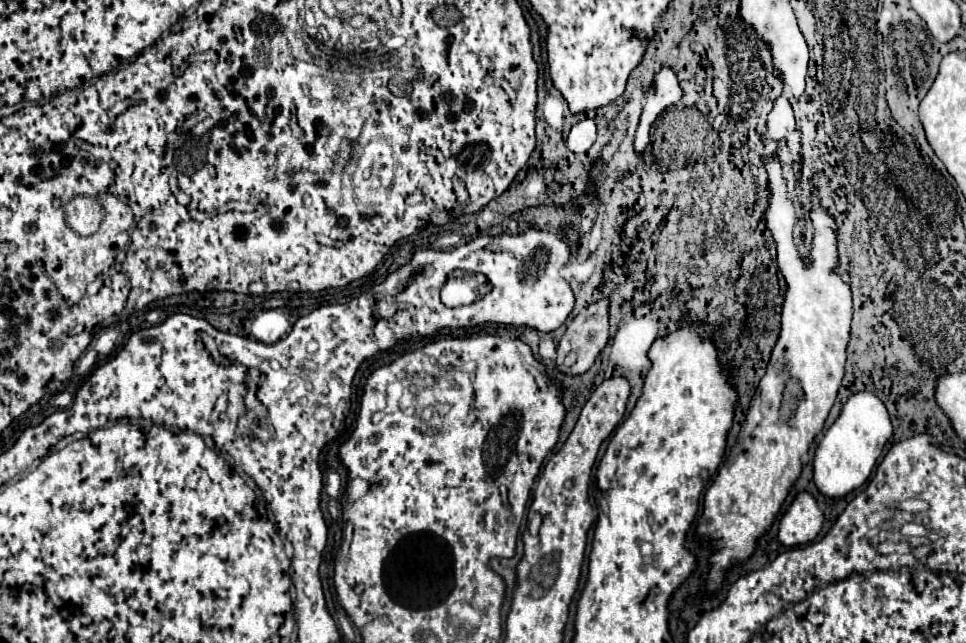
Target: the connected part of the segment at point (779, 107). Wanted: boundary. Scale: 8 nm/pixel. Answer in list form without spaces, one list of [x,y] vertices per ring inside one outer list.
[[[779,94],[773,102],[773,110],[767,116],[767,126],[765,126],[765,134],[763,140],[765,142],[773,142],[779,144],[781,140],[787,138],[787,134],[795,128],[795,116],[793,116],[793,108],[787,100],[785,94]]]

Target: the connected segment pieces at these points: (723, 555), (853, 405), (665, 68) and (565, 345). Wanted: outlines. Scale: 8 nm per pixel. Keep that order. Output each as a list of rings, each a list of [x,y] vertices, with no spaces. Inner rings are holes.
[[[773,154],[771,160],[763,158],[763,168],[767,172],[769,190],[763,218],[777,244],[777,264],[781,276],[785,278],[787,292],[781,308],[779,340],[773,346],[765,376],[759,382],[755,400],[749,408],[745,424],[741,426],[735,446],[703,498],[703,516],[697,532],[715,540],[717,546],[717,552],[711,556],[711,568],[705,584],[705,588],[711,592],[721,586],[725,568],[753,554],[757,538],[769,530],[775,514],[789,494],[791,484],[799,478],[801,454],[809,450],[815,434],[821,432],[841,386],[853,314],[851,288],[837,272],[833,272],[839,266],[835,218],[821,208],[821,202],[817,202],[817,190],[813,184],[809,184],[813,210],[807,214],[807,220],[811,220],[815,234],[809,258],[801,258],[793,242],[793,228],[801,220],[801,214],[787,196],[787,184],[777,154]],[[789,378],[797,378],[801,382],[803,400],[799,402],[795,414],[787,422],[781,422],[779,406]]]
[[[867,390],[851,394],[847,402],[843,404],[837,420],[829,426],[829,430],[825,432],[825,436],[821,438],[815,450],[813,480],[819,492],[831,498],[843,498],[855,488],[861,488],[867,482],[869,474],[873,472],[875,462],[881,456],[891,434],[893,434],[893,428],[891,428],[891,420],[889,420],[889,412],[885,404],[873,392],[867,392]]]
[[[663,64],[661,70],[653,78],[651,96],[647,96],[647,100],[645,100],[645,106],[643,106],[643,112],[641,112],[637,130],[635,130],[633,148],[635,148],[637,156],[643,156],[643,152],[649,148],[649,144],[651,144],[649,132],[651,132],[653,122],[659,118],[659,114],[665,108],[675,106],[681,98],[683,98],[683,88],[677,80],[677,72],[669,64]]]
[[[601,298],[599,302],[579,312],[567,326],[567,332],[557,346],[557,368],[565,374],[587,372],[595,358],[599,356],[599,352],[605,348],[607,340],[609,340],[609,298]]]

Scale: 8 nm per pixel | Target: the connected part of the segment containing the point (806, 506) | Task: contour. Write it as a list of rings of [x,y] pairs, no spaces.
[[[799,492],[779,522],[779,540],[785,546],[811,542],[823,526],[823,512],[809,492]]]

